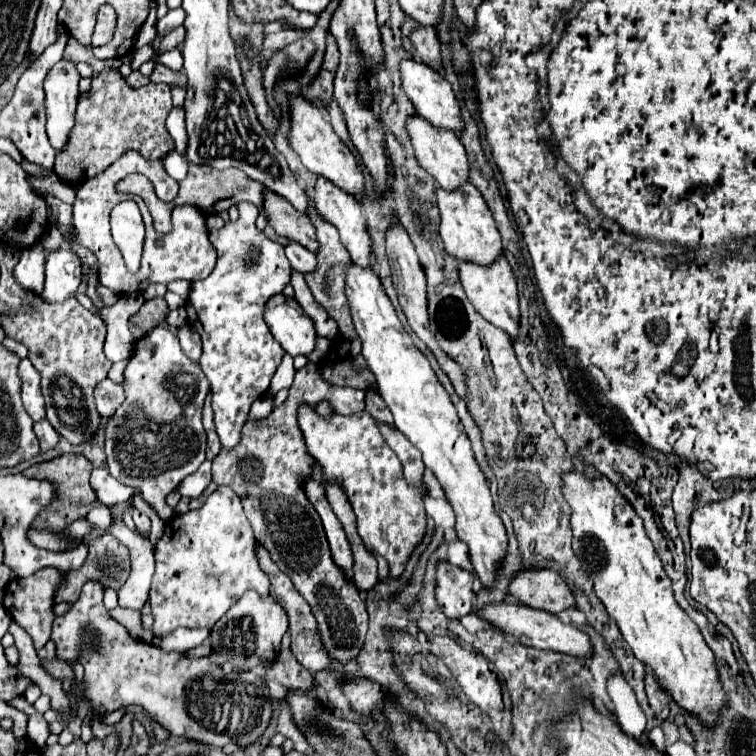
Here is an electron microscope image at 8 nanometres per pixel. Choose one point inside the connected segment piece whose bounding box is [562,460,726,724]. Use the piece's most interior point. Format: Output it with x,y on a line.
609,539

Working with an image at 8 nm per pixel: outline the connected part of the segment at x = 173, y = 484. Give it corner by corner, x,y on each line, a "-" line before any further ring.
156,326
154,330
150,330
144,338
136,342
130,362
124,370
122,388
124,388
126,400
110,418
106,418
106,424
104,424
104,436
106,436
104,450
108,458
108,470
122,484
138,488
142,496
158,510
160,518
168,522
174,516
174,510
166,506
164,498
172,490
176,490
178,484
188,474
196,472
200,464
206,460
206,454
204,454
206,434
202,428
202,404
210,390
210,384
206,382
206,376
202,374
198,362
190,360
182,352
178,338
170,330

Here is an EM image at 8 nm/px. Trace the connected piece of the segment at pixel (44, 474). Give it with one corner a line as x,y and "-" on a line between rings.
60,454
54,460
48,462
40,462
34,464
30,468
24,470
26,476
34,476
34,478
46,478
52,480
58,488
58,498
52,502
50,508
46,508
34,522
30,528
34,530
54,530
54,532
62,532
66,530
68,524
84,518
88,514
88,510
92,510
94,506
102,506
102,502
98,500
94,488
90,486
90,472
92,472
92,462
84,456
84,454

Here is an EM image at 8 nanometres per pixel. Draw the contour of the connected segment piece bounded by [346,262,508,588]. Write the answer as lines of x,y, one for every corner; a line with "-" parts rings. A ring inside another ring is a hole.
350,262
350,266
346,266
346,298
354,328
362,342
362,356
376,378
380,396
394,416
396,428
422,452
426,468
430,468
438,478
448,502
454,508
458,538
468,544
480,582
492,588
494,570
506,556
508,538
504,524
494,510
488,482
474,460
470,440
458,420
448,392
438,382
428,358
410,340
374,270
362,270
362,266
354,266
354,262

